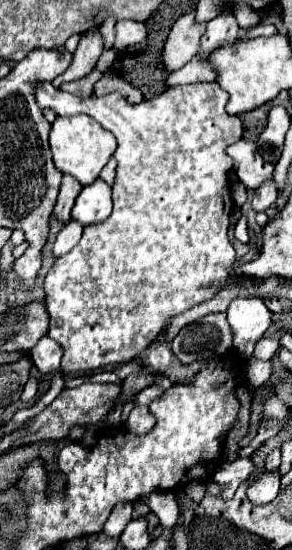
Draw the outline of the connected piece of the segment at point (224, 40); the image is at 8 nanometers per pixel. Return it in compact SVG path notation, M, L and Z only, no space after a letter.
M215 17L207 23L197 53L209 53L215 47L227 47L235 43L237 37L239 37L239 25L235 17Z

